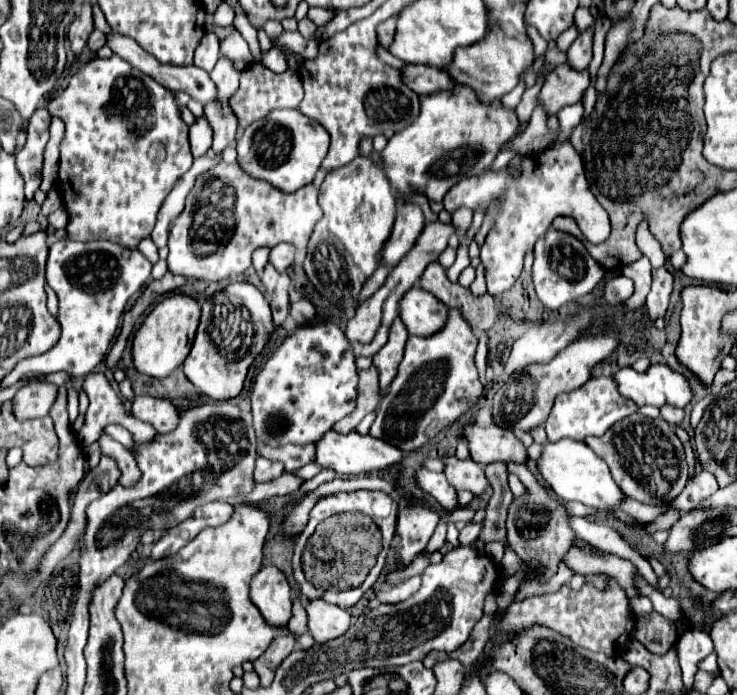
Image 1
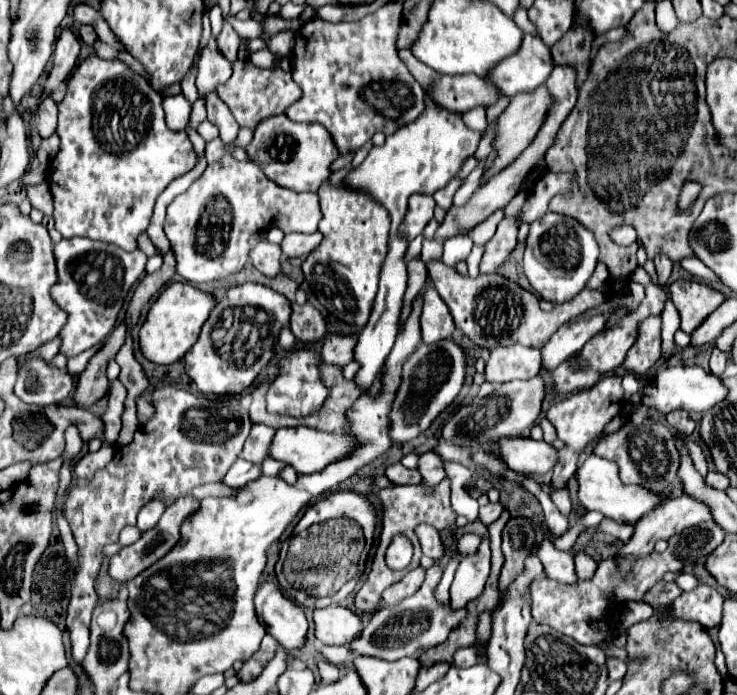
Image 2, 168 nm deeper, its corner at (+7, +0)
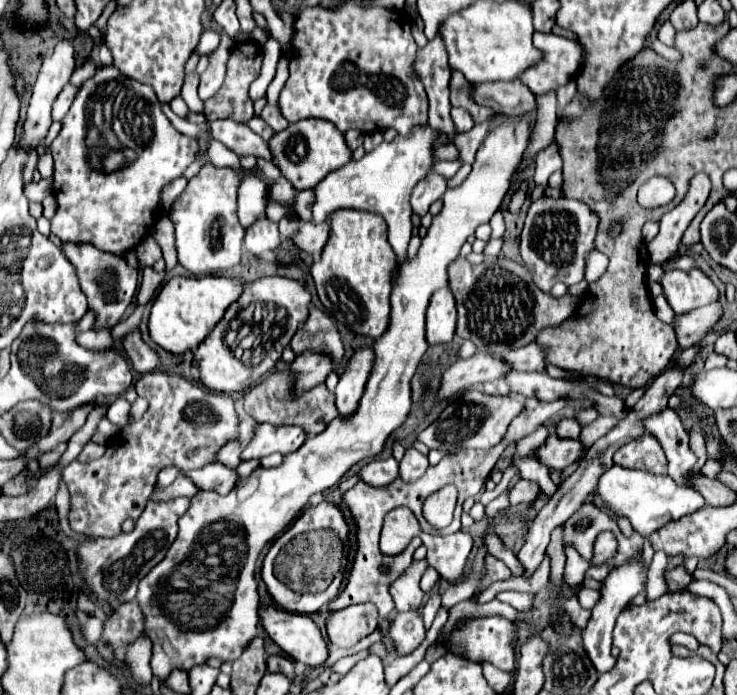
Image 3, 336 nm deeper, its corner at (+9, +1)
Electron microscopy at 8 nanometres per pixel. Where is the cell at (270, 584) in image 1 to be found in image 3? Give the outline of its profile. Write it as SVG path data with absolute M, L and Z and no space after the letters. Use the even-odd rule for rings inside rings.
M274 604L260 606L260 624L266 634L294 660L320 666L328 658L326 640L320 628L306 614L292 614Z

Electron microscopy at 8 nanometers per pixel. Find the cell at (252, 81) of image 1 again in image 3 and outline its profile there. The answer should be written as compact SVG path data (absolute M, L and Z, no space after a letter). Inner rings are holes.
M244 42L238 44L228 60L228 72L226 72L226 80L222 84L222 88L218 90L216 96L212 96L210 100L204 102L204 114L206 120L218 120L218 118L232 118L234 122L248 122L254 118L254 108L252 108L252 100L248 96L248 86L258 78L260 74L260 66L262 66L262 48L256 42Z

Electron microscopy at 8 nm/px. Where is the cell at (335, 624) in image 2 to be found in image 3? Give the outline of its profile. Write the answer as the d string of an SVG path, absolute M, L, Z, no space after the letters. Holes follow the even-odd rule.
M356 604L330 612L326 632L328 640L338 648L352 648L358 640L372 634L378 626L374 604Z

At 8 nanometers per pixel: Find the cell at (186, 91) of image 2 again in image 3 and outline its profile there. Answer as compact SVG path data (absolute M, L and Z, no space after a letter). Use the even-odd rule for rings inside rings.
M204 31L195 51L200 57L202 57L212 52L218 46L219 42L220 37L218 34L210 31Z

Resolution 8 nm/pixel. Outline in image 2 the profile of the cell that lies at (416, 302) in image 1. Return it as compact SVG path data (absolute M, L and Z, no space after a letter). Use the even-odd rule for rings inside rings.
M432 287L424 293L424 311L420 323L422 323L422 341L426 345L450 339L454 333L456 325L452 321L452 315L442 297L438 295L438 291Z

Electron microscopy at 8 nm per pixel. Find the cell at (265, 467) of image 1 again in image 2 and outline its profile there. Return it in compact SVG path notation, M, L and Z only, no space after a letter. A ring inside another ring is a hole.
M238 459L230 469L228 473L222 477L222 483L230 489L240 489L244 487L244 483L252 481L252 479L258 479L262 473L260 473L260 467L254 465L254 463L244 463L242 459Z

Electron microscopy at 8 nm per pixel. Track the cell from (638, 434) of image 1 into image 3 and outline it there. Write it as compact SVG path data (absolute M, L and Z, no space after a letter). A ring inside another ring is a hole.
M644 434L642 438L622 446L614 454L614 464L630 470L646 470L650 474L666 474L668 470L666 454L652 434Z

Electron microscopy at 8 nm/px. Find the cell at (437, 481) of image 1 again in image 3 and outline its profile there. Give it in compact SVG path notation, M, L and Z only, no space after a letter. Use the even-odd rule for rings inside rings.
M394 458L388 460L372 460L366 464L360 472L360 478L372 486L386 486L388 482L394 482L398 476L398 462Z

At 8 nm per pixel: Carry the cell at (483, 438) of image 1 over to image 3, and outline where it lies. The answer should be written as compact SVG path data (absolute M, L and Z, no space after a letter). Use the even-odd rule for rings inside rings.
M550 434L548 440L536 450L536 458L546 468L564 470L566 466L576 462L576 458L580 456L580 450L582 448L578 440L566 440L566 438L558 438L556 434Z

